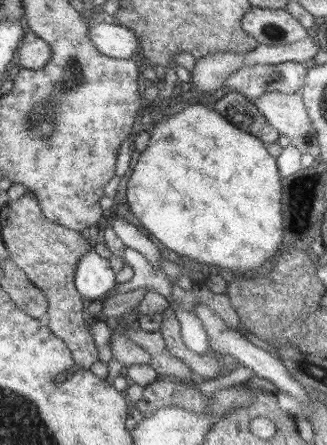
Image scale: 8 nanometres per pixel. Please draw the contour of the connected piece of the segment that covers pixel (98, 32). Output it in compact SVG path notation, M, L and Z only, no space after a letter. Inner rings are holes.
M99 19L93 21L90 39L103 55L113 59L129 59L139 50L138 39L130 28Z

